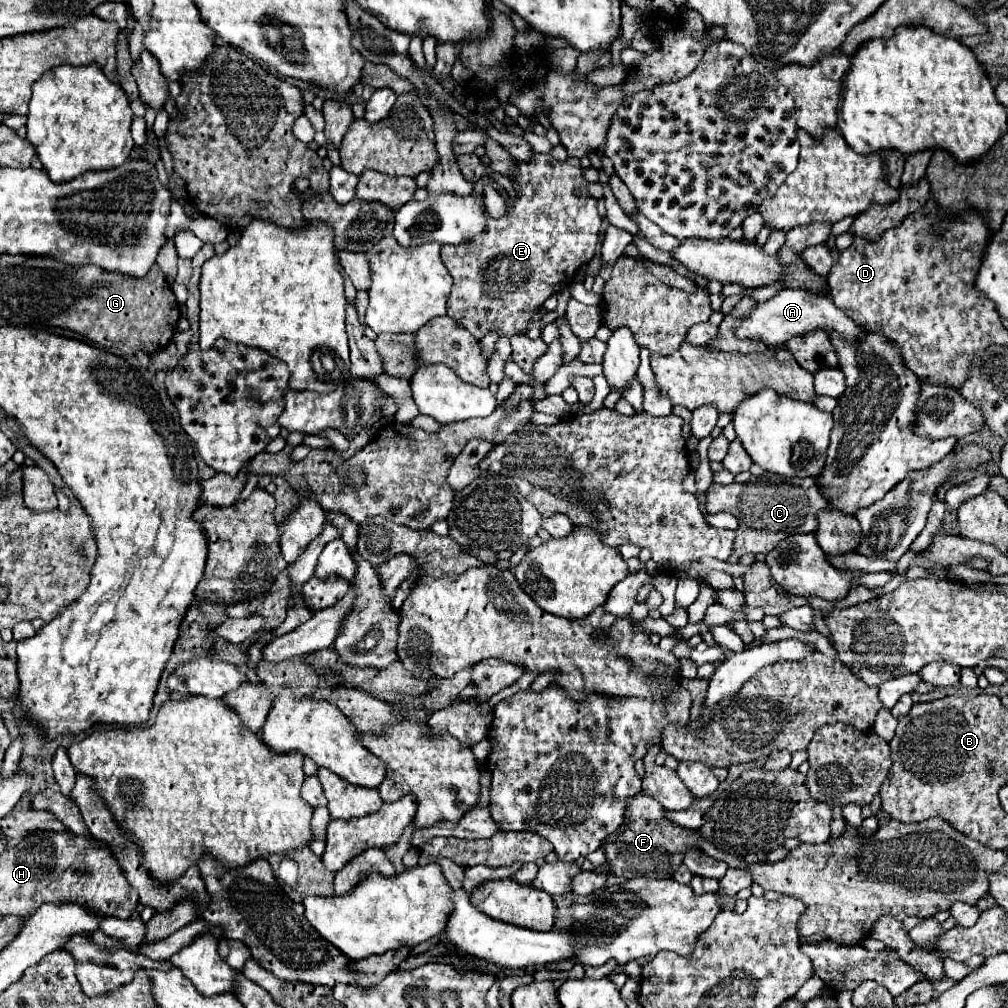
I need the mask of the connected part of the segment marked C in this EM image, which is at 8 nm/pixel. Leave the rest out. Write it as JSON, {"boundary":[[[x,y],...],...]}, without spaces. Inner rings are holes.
{"boundary":[[[765,477],[757,483],[731,483],[711,485],[707,491],[707,513],[729,511],[739,519],[739,531],[735,539],[735,553],[769,553],[779,541],[795,533],[815,533],[817,513],[823,511],[829,501],[819,493],[815,479],[805,479],[805,487],[795,485],[771,485]],[[745,531],[745,533],[743,533]],[[747,531],[757,533],[747,533]]]}

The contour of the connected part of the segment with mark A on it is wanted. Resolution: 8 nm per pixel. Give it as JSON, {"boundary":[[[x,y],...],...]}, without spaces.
{"boundary":[[[783,289],[773,299],[765,301],[765,303],[759,303],[745,319],[739,321],[735,333],[739,337],[743,337],[743,339],[745,337],[759,337],[769,347],[781,347],[789,339],[805,335],[805,333],[811,333],[815,329],[837,331],[843,339],[849,339],[851,343],[857,343],[865,335],[863,329],[857,323],[853,323],[843,311],[839,311],[833,305],[831,297],[815,295],[815,293],[805,291],[805,289]]]}

